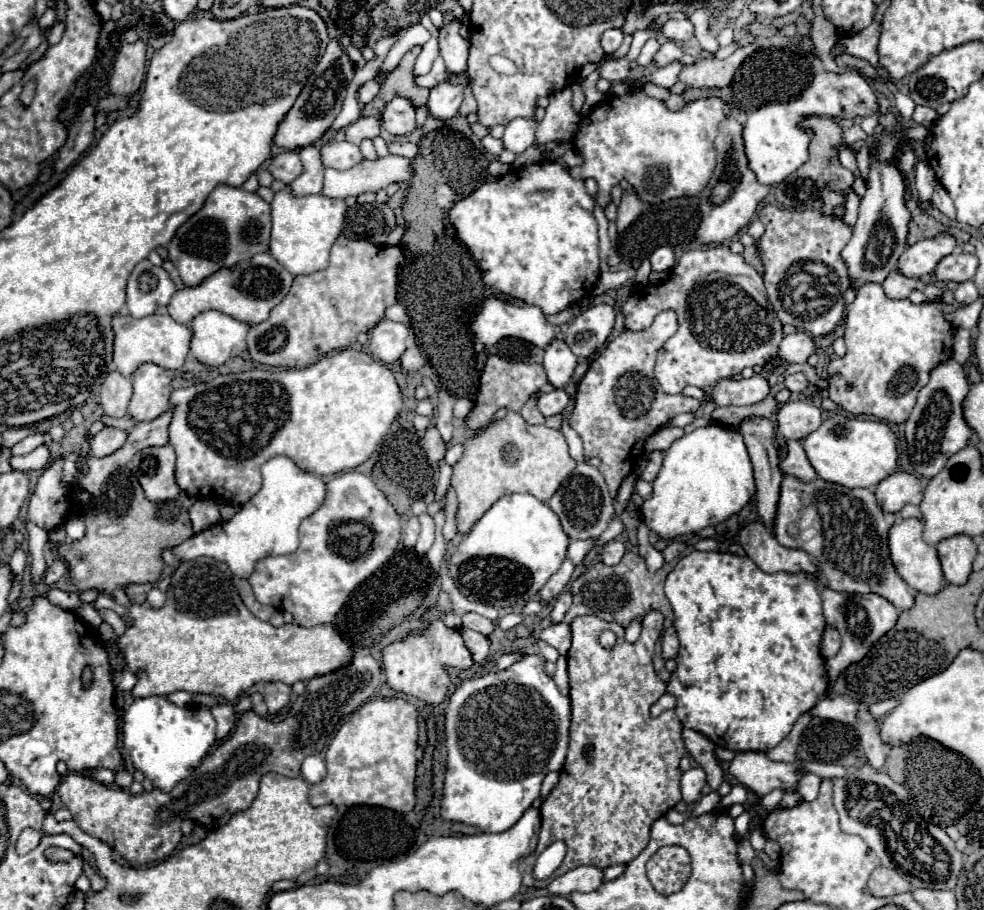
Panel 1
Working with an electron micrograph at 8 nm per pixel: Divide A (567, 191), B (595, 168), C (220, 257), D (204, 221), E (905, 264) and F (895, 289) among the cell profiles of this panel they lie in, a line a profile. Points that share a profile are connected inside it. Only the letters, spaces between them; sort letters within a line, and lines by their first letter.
A
B
C D
E
F

